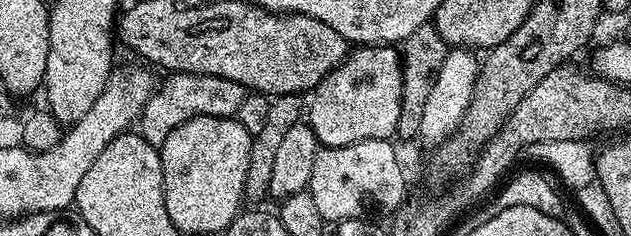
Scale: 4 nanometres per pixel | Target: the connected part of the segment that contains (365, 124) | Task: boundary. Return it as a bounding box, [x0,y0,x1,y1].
[305,45,403,149]

